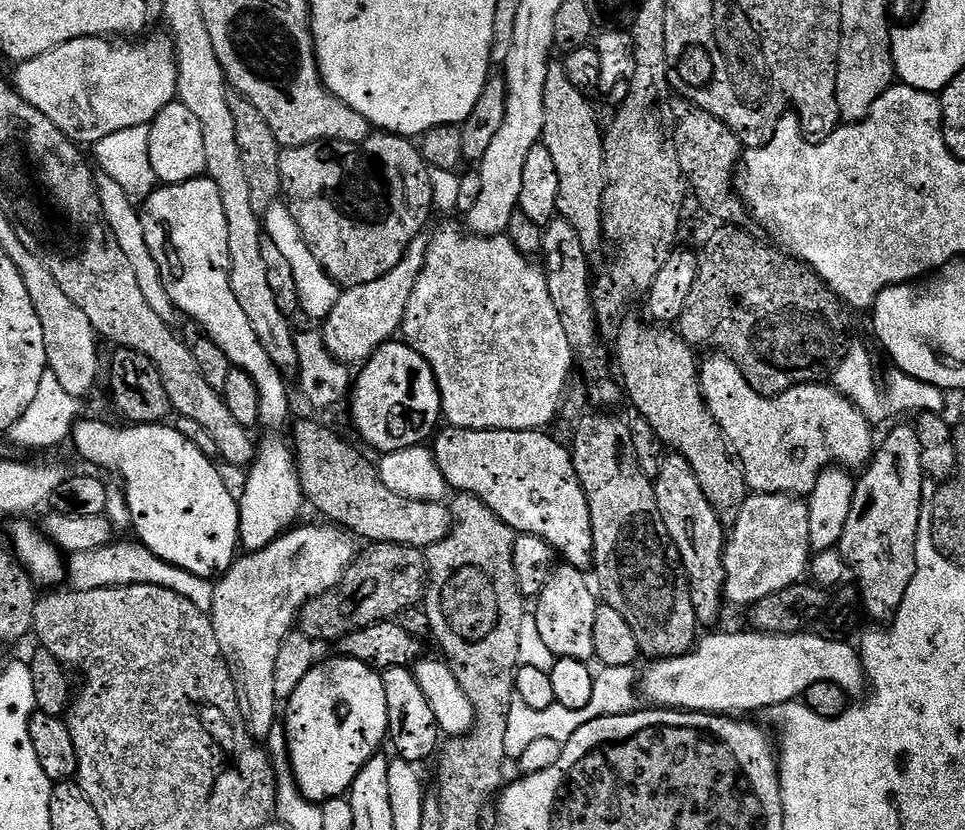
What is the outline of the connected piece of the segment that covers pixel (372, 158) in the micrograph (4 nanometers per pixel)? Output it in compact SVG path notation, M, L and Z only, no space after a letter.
M383 130L373 131L361 144L337 144L325 142L323 144L307 144L297 148L285 148L280 153L280 173L282 174L282 186L280 191L288 205L290 214L294 214L294 222L298 222L298 230L302 230L302 238L306 238L306 246L310 246L310 254L318 258L322 270L330 274L330 278L344 288L354 286L366 286L366 282L374 282L374 278L382 278L390 274L402 262L410 242L418 238L428 224L428 215L432 212L432 176L427 162L422 158L419 147L411 139L403 136L394 136Z

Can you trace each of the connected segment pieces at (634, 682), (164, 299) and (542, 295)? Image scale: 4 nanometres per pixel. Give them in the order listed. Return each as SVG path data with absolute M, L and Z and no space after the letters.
M614 666L613 668L601 667L595 673L593 682L593 697L587 703L586 708L578 714L574 710L567 709L558 703L551 704L546 710L535 712L524 708L524 724L515 725L514 732L521 736L521 741L537 740L538 738L554 738L554 742L564 744L572 737L573 732L580 724L594 722L603 716L624 716L628 712L637 711L636 696L638 700L638 672L635 667Z
M102 171L96 172L96 189L98 198L102 202L104 217L118 246L122 246L122 254L126 254L126 259L130 261L134 275L138 277L138 287L142 289L147 304L152 307L154 314L158 314L158 318L169 322L175 321L178 309L166 290L162 270L158 270L158 262L154 262L154 254L150 254L150 246L146 246L146 230L142 230L141 209L138 207L137 201L129 198L126 190L122 190L122 186L118 186L118 182L114 182L114 178L110 178Z
M444 224L436 233L431 233L426 252L426 266L414 286L414 294L410 294L410 302L406 302L406 314L402 325L403 343L410 345L418 355L426 358L430 370L434 370L440 390L440 411L443 419L454 428L470 430L510 430L511 432L530 432L544 430L548 423L559 414L566 400L564 387L568 384L568 375L574 372L574 353L570 338L566 338L566 330L562 330L562 318L550 298L548 274L539 263L533 262L519 252L514 242L507 235L477 236L469 234L456 224Z

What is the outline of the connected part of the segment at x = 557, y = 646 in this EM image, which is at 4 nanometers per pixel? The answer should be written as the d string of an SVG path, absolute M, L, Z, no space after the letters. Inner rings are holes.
M564 562L553 571L550 582L542 589L535 601L534 615L538 630L546 642L546 647L558 658L591 661L594 650L594 614L598 607L598 596L593 585L583 571Z

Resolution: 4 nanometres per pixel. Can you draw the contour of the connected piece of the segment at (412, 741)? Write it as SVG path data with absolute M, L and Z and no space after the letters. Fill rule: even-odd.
M411 667L407 668L385 668L382 672L384 678L384 689L386 690L386 710L388 711L388 735L387 739L390 741L392 740L392 748L397 757L399 759L405 760L406 762L410 762L411 764L420 766L423 765L423 760L428 760L437 755L438 749L441 747L442 744L442 733L440 731L440 727L438 726L438 718L434 718L434 710L430 710L430 702L426 702L426 694L422 694L422 686L418 686L418 678L416 677L415 671Z

